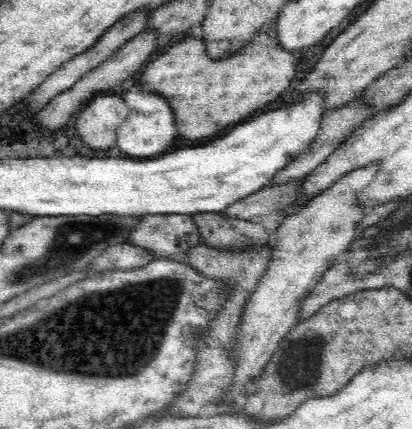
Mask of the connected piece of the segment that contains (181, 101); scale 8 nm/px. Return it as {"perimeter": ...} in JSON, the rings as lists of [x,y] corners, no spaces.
{"perimeter":[[[273,25],[265,27],[265,31],[262,28],[239,53],[221,61],[209,61],[201,41],[189,36],[171,46],[165,55],[145,67],[139,85],[145,92],[167,100],[175,113],[175,125],[179,121],[179,135],[185,139],[211,137],[231,123],[239,123],[263,105],[275,101],[295,77],[297,59],[273,41]]]}

